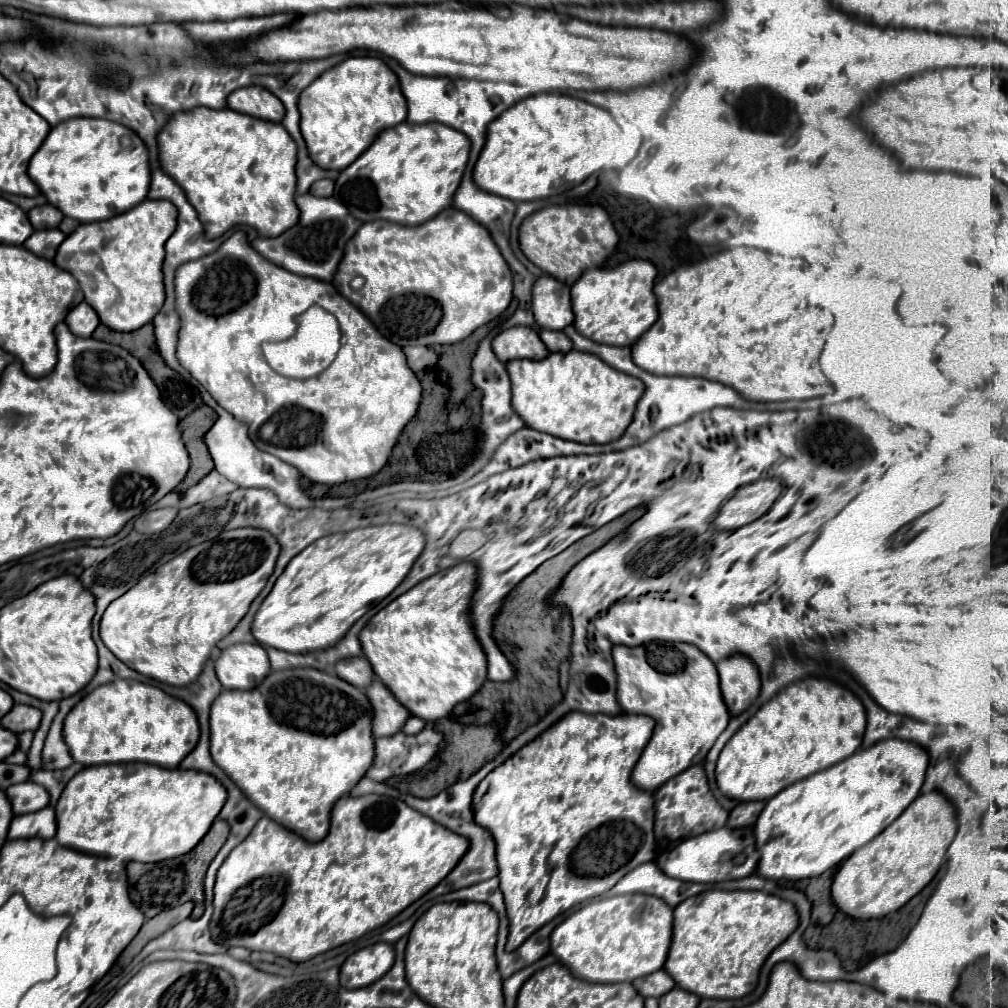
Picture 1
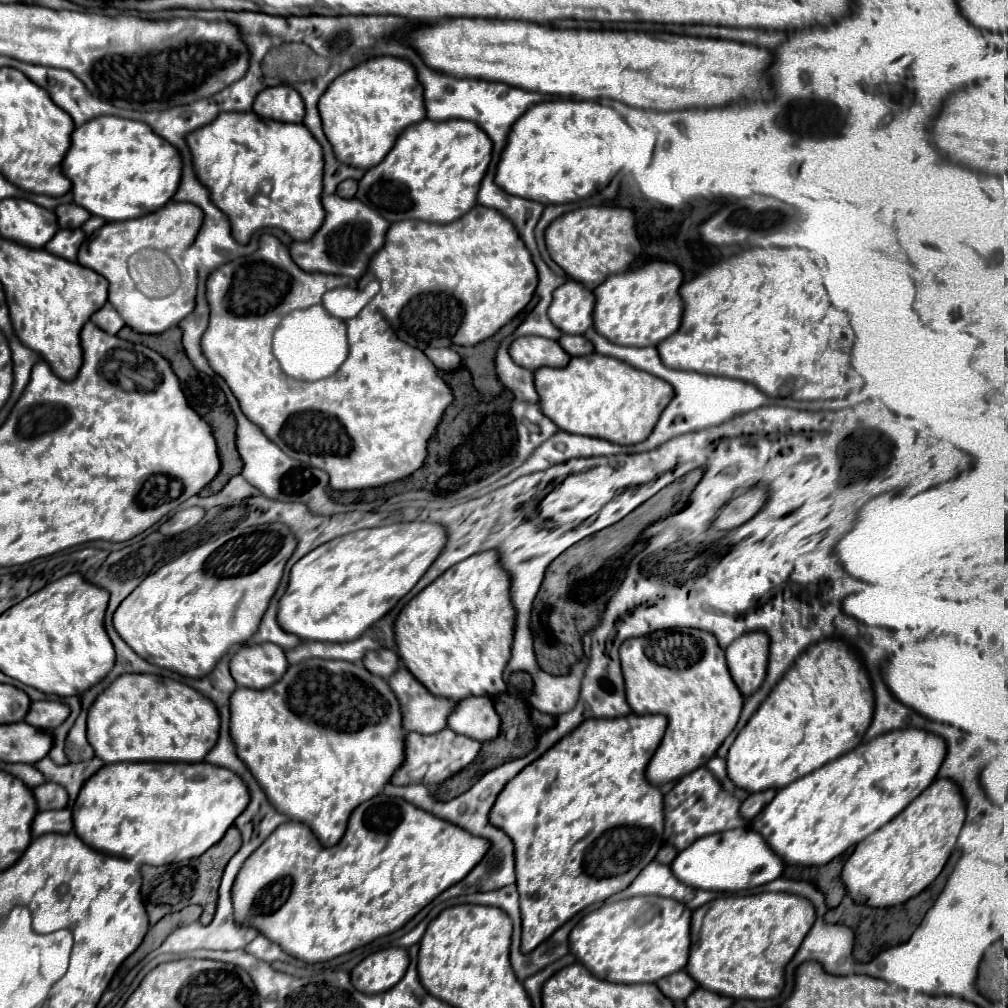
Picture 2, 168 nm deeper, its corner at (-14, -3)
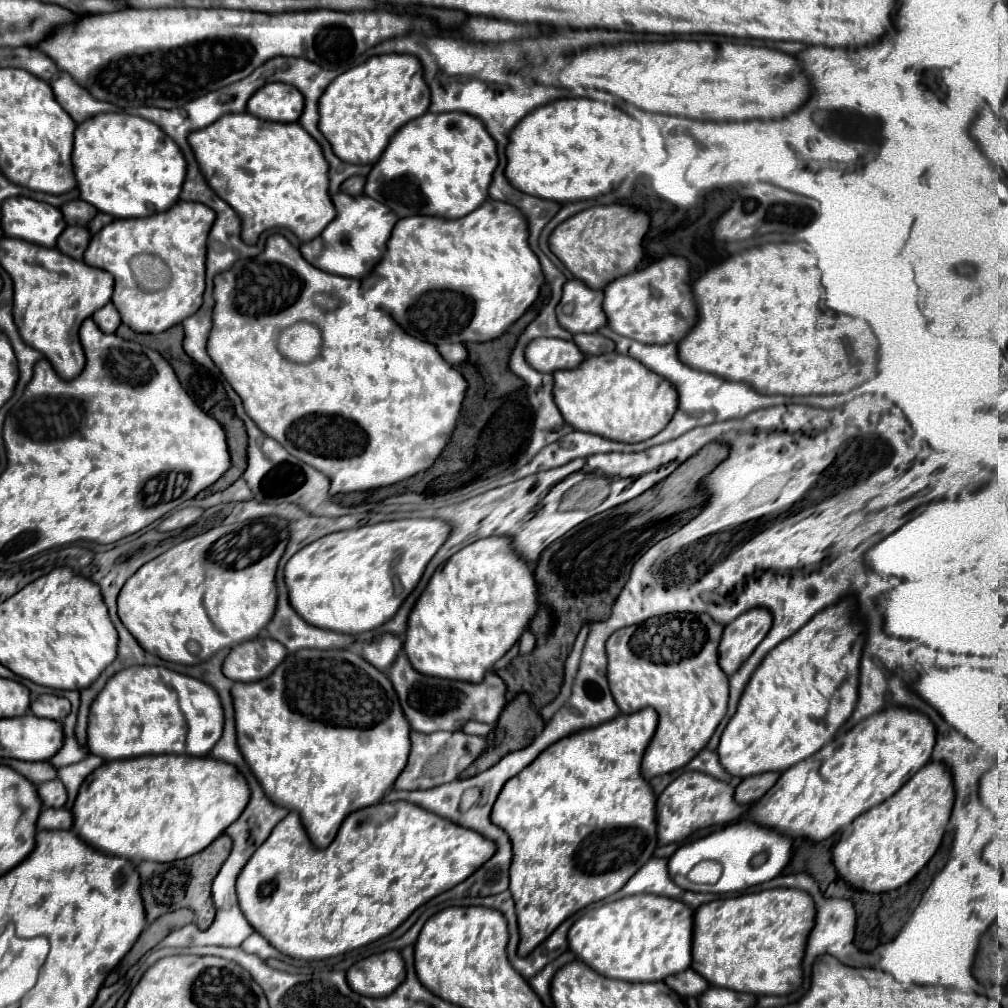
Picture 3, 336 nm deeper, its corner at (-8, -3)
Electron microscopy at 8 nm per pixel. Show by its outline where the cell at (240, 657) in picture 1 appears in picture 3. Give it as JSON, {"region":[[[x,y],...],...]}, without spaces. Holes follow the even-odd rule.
{"region":[[[252,639],[238,643],[224,659],[222,673],[232,681],[252,683],[264,679],[282,663],[286,647],[276,639]]]}

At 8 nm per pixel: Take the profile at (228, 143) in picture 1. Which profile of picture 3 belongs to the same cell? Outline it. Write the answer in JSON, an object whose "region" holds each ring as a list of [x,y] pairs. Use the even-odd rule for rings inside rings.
{"region":[[[232,113],[214,121],[206,129],[190,133],[188,143],[194,149],[210,187],[240,215],[244,243],[254,245],[266,229],[274,227],[286,227],[294,231],[300,241],[310,241],[334,219],[336,211],[328,193],[328,163],[320,145],[300,123],[270,123],[250,113]]]}

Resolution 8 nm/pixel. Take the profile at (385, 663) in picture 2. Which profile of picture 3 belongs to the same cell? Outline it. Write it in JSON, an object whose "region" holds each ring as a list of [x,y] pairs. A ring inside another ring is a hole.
{"region":[[[384,633],[362,645],[362,657],[368,663],[374,663],[374,667],[378,667],[380,671],[386,671],[400,651],[402,651],[402,639],[392,633]]]}

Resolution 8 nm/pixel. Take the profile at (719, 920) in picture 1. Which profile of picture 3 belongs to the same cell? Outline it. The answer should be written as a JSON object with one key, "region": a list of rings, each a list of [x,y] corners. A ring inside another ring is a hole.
{"region":[[[766,889],[760,893],[746,893],[730,899],[716,899],[704,903],[694,913],[694,941],[692,967],[708,979],[710,985],[728,987],[732,991],[754,995],[786,995],[802,985],[802,959],[806,939],[814,927],[816,907],[814,899],[802,889]]]}

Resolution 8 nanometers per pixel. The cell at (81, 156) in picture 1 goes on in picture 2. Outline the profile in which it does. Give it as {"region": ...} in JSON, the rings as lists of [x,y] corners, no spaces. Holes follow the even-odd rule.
{"region":[[[104,115],[74,129],[62,171],[72,181],[76,205],[106,221],[126,221],[154,213],[172,199],[178,189],[182,159],[146,123]]]}

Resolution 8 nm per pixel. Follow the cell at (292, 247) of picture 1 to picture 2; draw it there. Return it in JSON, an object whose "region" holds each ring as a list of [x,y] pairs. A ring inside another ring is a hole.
{"region":[[[328,195],[322,197],[322,207],[326,211],[326,219],[322,227],[314,233],[314,237],[308,241],[294,241],[288,245],[292,261],[304,271],[360,279],[368,267],[370,257],[384,245],[386,229],[390,223],[358,199],[342,199],[338,195]]]}

